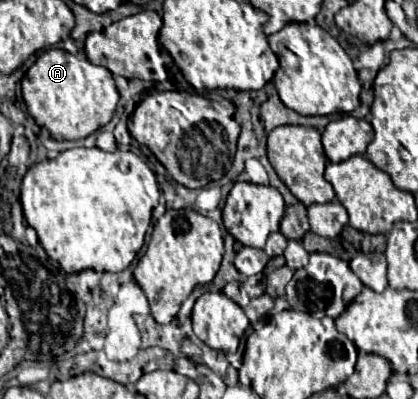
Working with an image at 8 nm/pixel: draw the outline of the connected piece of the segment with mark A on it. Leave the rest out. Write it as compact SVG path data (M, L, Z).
M49 49L39 55L25 73L21 85L29 115L57 141L83 139L107 125L119 101L119 91L109 69L93 65L87 59L79 59L61 49Z

